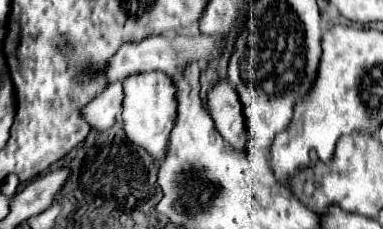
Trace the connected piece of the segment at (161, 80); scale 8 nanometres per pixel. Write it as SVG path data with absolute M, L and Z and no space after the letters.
M140 73L128 77L128 81L124 83L124 109L122 109L124 131L134 145L148 151L156 167L162 165L168 153L170 133L176 125L176 117L178 117L176 85L170 77L166 77L164 73Z

